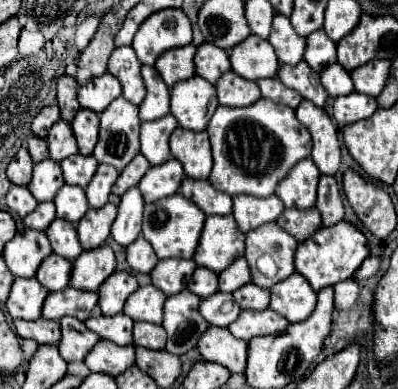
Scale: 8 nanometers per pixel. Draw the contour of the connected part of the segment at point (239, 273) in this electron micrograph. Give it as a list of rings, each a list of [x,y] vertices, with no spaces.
[[[244,257],[236,259],[226,271],[218,275],[218,279],[220,279],[220,291],[224,293],[234,293],[236,289],[250,283],[252,279],[250,279],[250,269],[248,269],[246,259]]]

